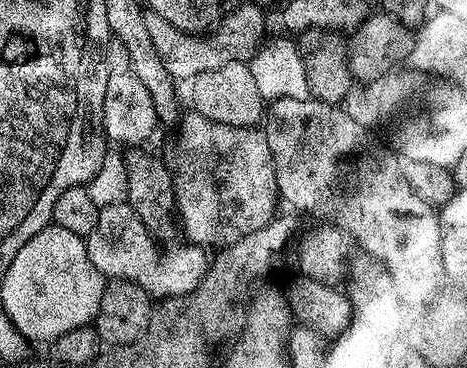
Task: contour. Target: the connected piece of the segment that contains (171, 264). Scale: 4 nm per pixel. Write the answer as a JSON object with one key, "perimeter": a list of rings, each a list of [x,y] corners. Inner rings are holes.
{"perimeter":[[[126,202],[101,209],[96,218],[96,230],[92,230],[85,241],[92,266],[96,266],[104,278],[114,282],[127,280],[129,284],[140,286],[140,290],[152,298],[183,296],[188,294],[188,290],[196,290],[208,267],[207,249],[197,244],[187,243],[186,248],[161,252],[159,241],[150,235],[144,222],[140,222]]]}

